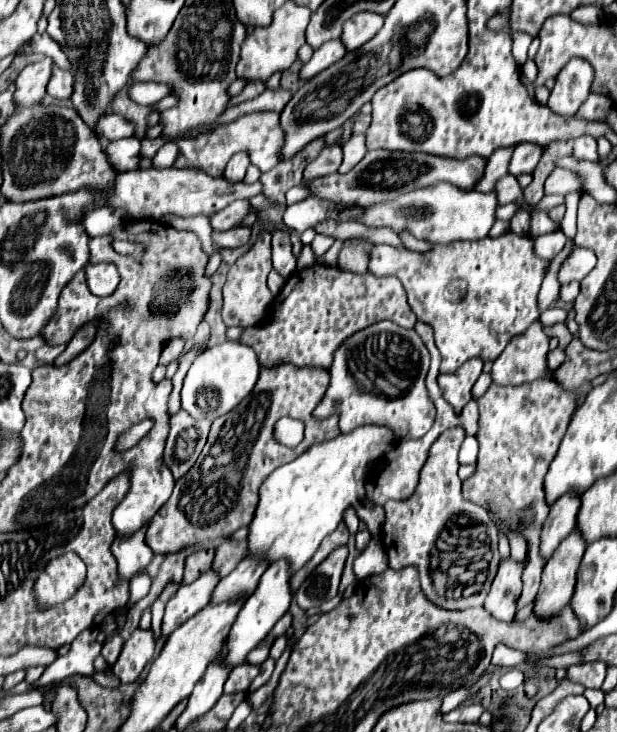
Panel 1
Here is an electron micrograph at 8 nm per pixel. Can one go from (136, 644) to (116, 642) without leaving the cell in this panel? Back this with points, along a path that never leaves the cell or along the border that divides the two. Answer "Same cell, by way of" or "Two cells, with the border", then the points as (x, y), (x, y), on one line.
Two cells, with the border (110, 667), (117, 662), (121, 649), (123, 648), (124, 641)

